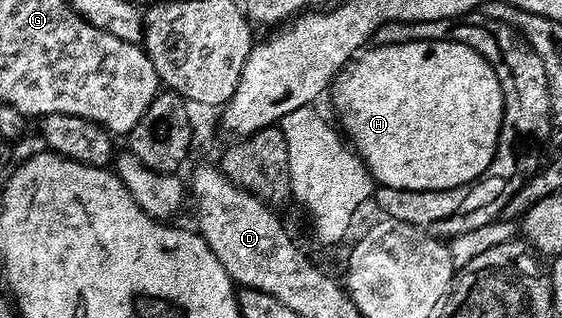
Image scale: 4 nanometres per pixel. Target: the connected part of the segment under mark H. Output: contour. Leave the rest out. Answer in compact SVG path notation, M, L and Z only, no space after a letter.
M414 40L404 44L386 44L380 48L368 47L366 50L360 51L337 73L331 82L330 96L331 104L335 107L336 114L339 115L340 125L338 124L338 127L345 133L350 147L362 158L363 165L370 172L372 181L376 185L397 186L401 190L445 190L446 188L464 187L474 182L487 169L499 141L499 127L503 117L503 95L501 86L497 82L497 74L493 74L489 62L485 58L481 58L481 54L477 54L477 50L473 50L461 42Z

